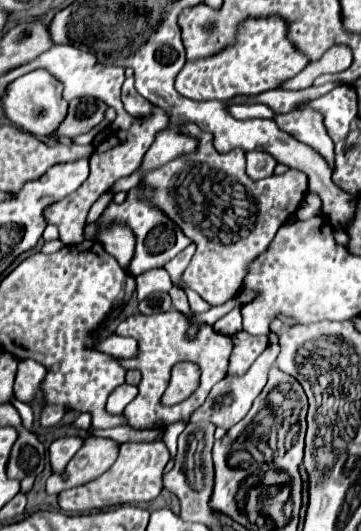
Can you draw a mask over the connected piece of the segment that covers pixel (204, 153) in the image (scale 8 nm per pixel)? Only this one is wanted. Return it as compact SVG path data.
M200 132L198 152L180 156L178 160L172 160L152 170L148 178L142 180L142 184L156 188L156 196L154 196L156 204L160 204L164 212L168 212L168 216L172 216L172 220L180 224L184 234L198 246L190 266L182 274L184 284L190 290L198 292L204 300L210 300L212 306L218 306L240 292L246 264L252 262L258 252L264 252L264 238L268 248L280 224L284 224L296 213L308 190L308 176L300 170L286 170L282 176L274 174L264 180L252 180L246 176L244 170L246 168L244 150L232 150L230 154L220 154L214 150L212 140L214 140L212 134Z

